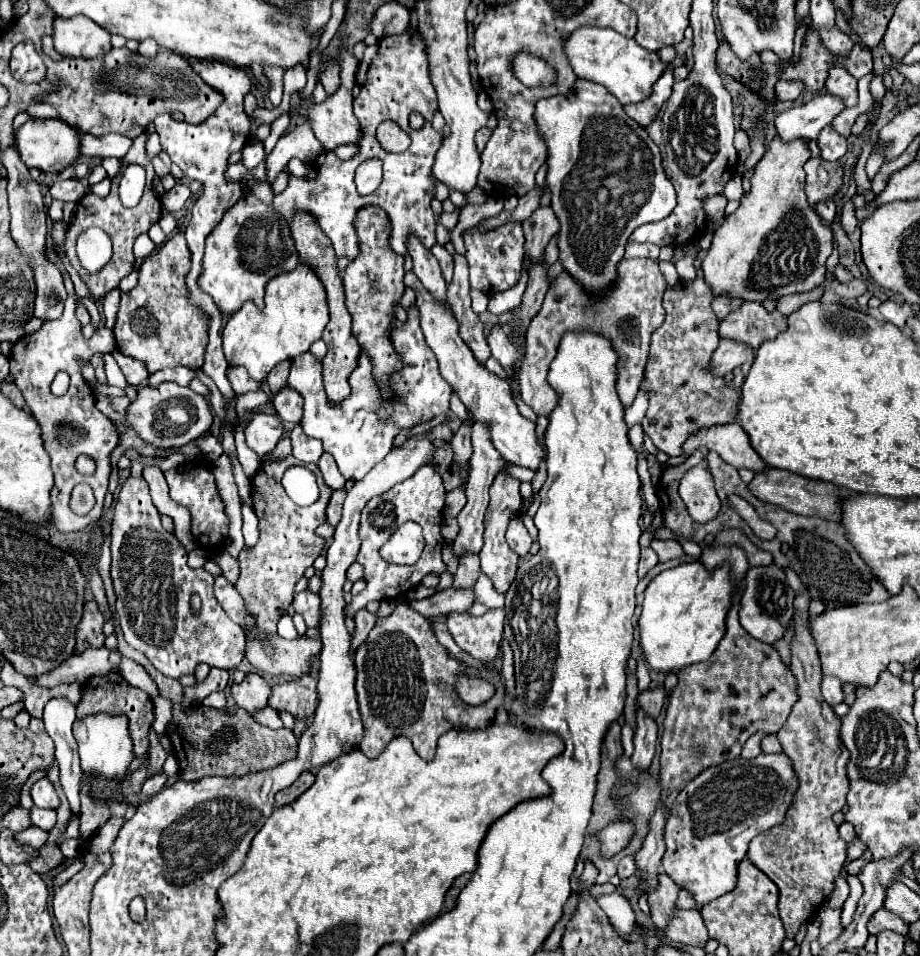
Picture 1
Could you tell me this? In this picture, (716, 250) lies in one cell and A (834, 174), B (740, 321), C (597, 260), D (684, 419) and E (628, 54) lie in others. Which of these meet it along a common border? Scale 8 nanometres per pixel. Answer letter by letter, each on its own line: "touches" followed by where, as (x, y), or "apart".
A: touches (804, 183)
B: touches (752, 301)
C: apart
D: touches (708, 284)
E: apart

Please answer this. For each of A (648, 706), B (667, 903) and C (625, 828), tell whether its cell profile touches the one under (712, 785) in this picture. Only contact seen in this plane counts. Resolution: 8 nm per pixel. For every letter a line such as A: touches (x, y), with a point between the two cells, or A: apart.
A: apart
B: touches (671, 878)
C: apart

